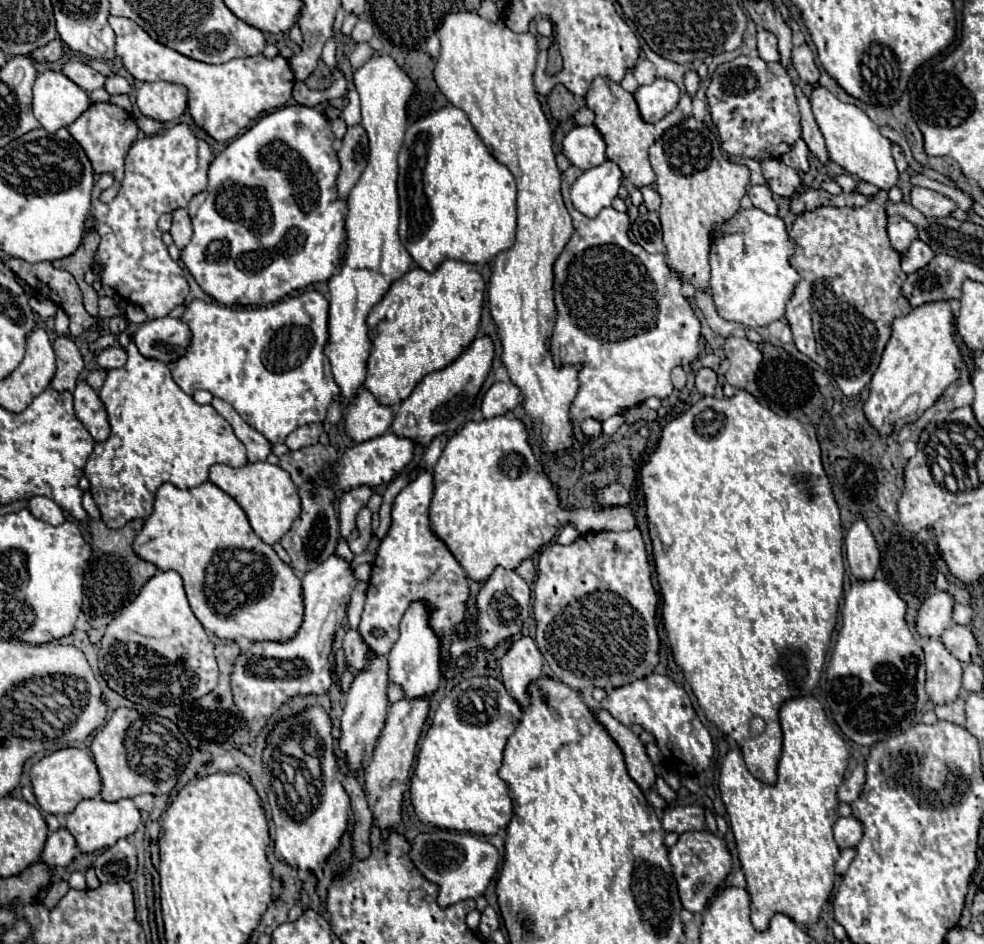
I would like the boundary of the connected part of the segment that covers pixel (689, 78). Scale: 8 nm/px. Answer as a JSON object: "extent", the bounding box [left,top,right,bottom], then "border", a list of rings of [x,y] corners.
{"extent":[684,71,700,97],"border":[[[695,71],[688,72],[684,77],[684,84],[686,88],[686,92],[694,97],[699,86],[700,86],[700,78]]]}

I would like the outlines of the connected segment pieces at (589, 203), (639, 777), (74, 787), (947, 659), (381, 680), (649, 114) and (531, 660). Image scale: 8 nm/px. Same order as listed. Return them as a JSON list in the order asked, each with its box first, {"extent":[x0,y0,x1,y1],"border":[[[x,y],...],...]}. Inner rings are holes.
[{"extent":[572,160,622,218],"border":[[[606,160],[604,164],[586,170],[574,184],[572,184],[572,204],[578,212],[588,218],[594,218],[602,208],[610,206],[616,198],[618,188],[622,182],[620,168]]]},{"extent":[592,710,656,792],"border":[[[592,710],[592,712],[594,712],[594,718],[598,720],[598,724],[602,724],[604,730],[612,736],[612,740],[620,746],[632,780],[646,792],[654,784],[656,774],[654,774],[652,762],[648,760],[640,738],[628,726],[614,720],[614,716],[610,716],[610,712],[606,712],[606,710]]]},{"extent":[30,746,102,814],"border":[[[72,746],[56,750],[44,756],[40,762],[36,762],[30,770],[30,780],[40,808],[50,814],[70,814],[80,800],[98,798],[102,790],[102,780],[98,776],[98,768],[90,752]]]},{"extent":[924,638,962,704],"border":[[[930,638],[924,644],[926,654],[926,694],[932,704],[950,704],[962,690],[962,664],[940,640]]]},{"extent":[340,652,390,770],"border":[[[372,652],[366,658],[366,666],[362,670],[358,670],[358,674],[354,676],[354,680],[350,684],[350,690],[344,696],[344,714],[340,720],[340,726],[342,726],[340,750],[346,756],[350,770],[362,768],[366,752],[374,750],[378,734],[384,728],[384,720],[388,714],[388,696],[386,696],[388,684],[390,684],[390,680],[388,680],[388,656]]]},{"extent":[634,78,680,124],"border":[[[658,78],[648,86],[640,86],[634,94],[642,118],[650,124],[668,116],[680,100],[680,88],[672,80],[664,78]]]},{"extent":[502,636,542,710],"border":[[[530,636],[520,638],[502,658],[502,682],[508,694],[526,710],[530,706],[528,686],[542,678],[542,654]]]}]

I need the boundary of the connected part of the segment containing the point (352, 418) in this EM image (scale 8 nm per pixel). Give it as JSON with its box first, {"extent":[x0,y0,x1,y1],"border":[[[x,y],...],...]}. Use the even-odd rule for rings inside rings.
{"extent":[346,388,394,442],"border":[[[362,388],[356,400],[346,408],[346,432],[354,442],[364,442],[382,436],[390,430],[394,420],[394,408],[382,406],[378,400]]]}

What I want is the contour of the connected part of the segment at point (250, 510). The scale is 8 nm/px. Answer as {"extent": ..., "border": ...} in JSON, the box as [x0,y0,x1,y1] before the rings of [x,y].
{"extent":[210,462,300,546],"border":[[[270,462],[246,464],[240,468],[232,468],[226,464],[214,464],[210,468],[210,482],[216,484],[226,494],[230,494],[240,504],[256,536],[270,546],[280,542],[280,538],[290,530],[290,524],[300,512],[300,496],[298,496],[294,482],[290,480],[290,474]]]}

